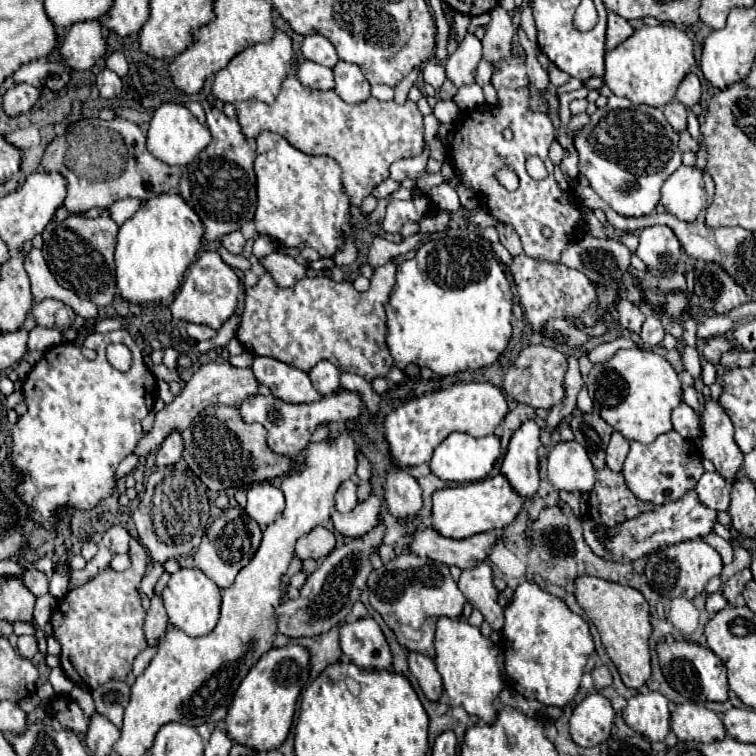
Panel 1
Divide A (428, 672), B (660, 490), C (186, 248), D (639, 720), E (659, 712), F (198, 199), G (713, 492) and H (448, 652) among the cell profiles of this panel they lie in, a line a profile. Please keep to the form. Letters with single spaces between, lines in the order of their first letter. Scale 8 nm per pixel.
A
B
C
D E
F
G
H

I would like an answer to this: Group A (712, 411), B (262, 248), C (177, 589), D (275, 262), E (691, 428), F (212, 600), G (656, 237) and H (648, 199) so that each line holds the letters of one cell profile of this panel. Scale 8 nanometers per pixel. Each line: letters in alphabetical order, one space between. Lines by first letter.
A
B
C F
D
E
G
H

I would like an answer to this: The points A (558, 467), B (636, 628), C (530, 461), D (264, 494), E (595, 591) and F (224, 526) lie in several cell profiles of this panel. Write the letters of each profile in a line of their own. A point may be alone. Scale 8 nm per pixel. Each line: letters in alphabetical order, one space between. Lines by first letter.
A
B E
C
D
F

